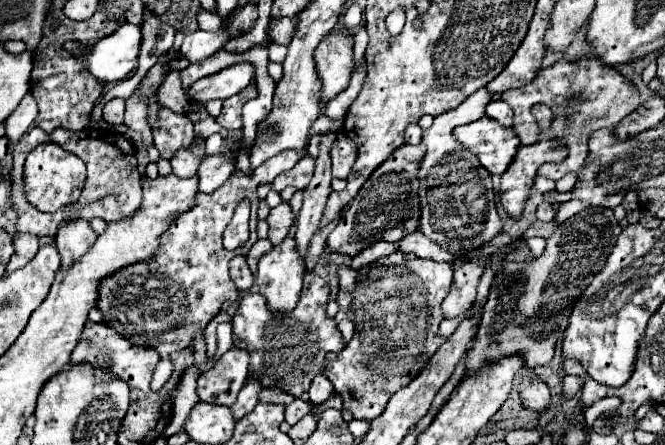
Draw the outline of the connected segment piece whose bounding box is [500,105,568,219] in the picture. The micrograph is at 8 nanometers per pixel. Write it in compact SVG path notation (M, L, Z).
M536 105L532 111L534 111L534 115L536 115L536 119L538 119L538 123L540 123L540 127L542 127L542 133L540 133L542 141L536 143L536 145L530 145L530 147L524 147L524 145L522 145L522 147L518 149L518 155L516 155L514 163L512 163L512 165L506 169L506 173L502 175L502 183L500 183L500 203L502 203L504 211L506 211L512 219L520 219L520 217L522 217L524 205L526 205L526 201L528 201L528 197L530 197L530 189L532 189L534 179L536 179L536 171L538 171L544 163L560 163L562 159L568 157L566 145L560 143L560 141L556 139L556 135L552 133L552 121L554 121L554 117L556 117L556 115L552 113L552 109L546 107L546 105Z

